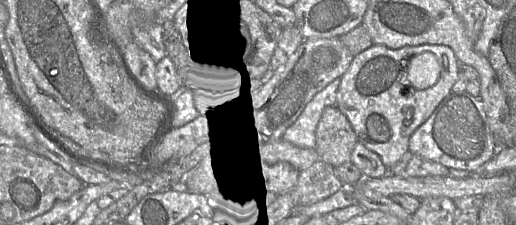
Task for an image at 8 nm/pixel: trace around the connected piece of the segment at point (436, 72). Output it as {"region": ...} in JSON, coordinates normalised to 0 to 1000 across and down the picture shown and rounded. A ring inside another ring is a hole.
{"region":[[[831,231],[810,236],[791,262],[787,342],[804,396],[839,382],[853,342],[853,293],[845,249]]]}

